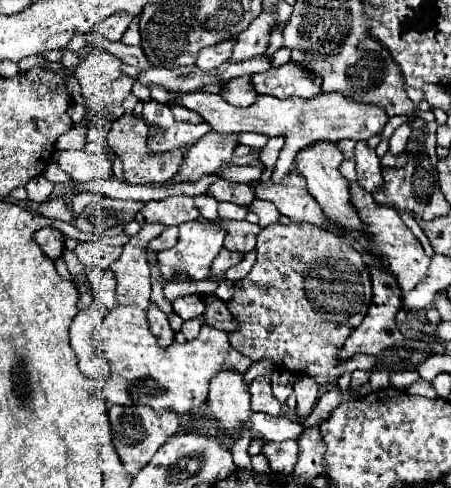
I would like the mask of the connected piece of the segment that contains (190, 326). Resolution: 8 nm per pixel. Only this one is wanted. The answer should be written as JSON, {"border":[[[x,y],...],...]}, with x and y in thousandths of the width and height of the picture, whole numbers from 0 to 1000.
{"border":[[[424,654],[406,662],[401,682],[410,686],[410,695],[432,695],[441,686],[441,674],[446,674],[446,654]]]}

